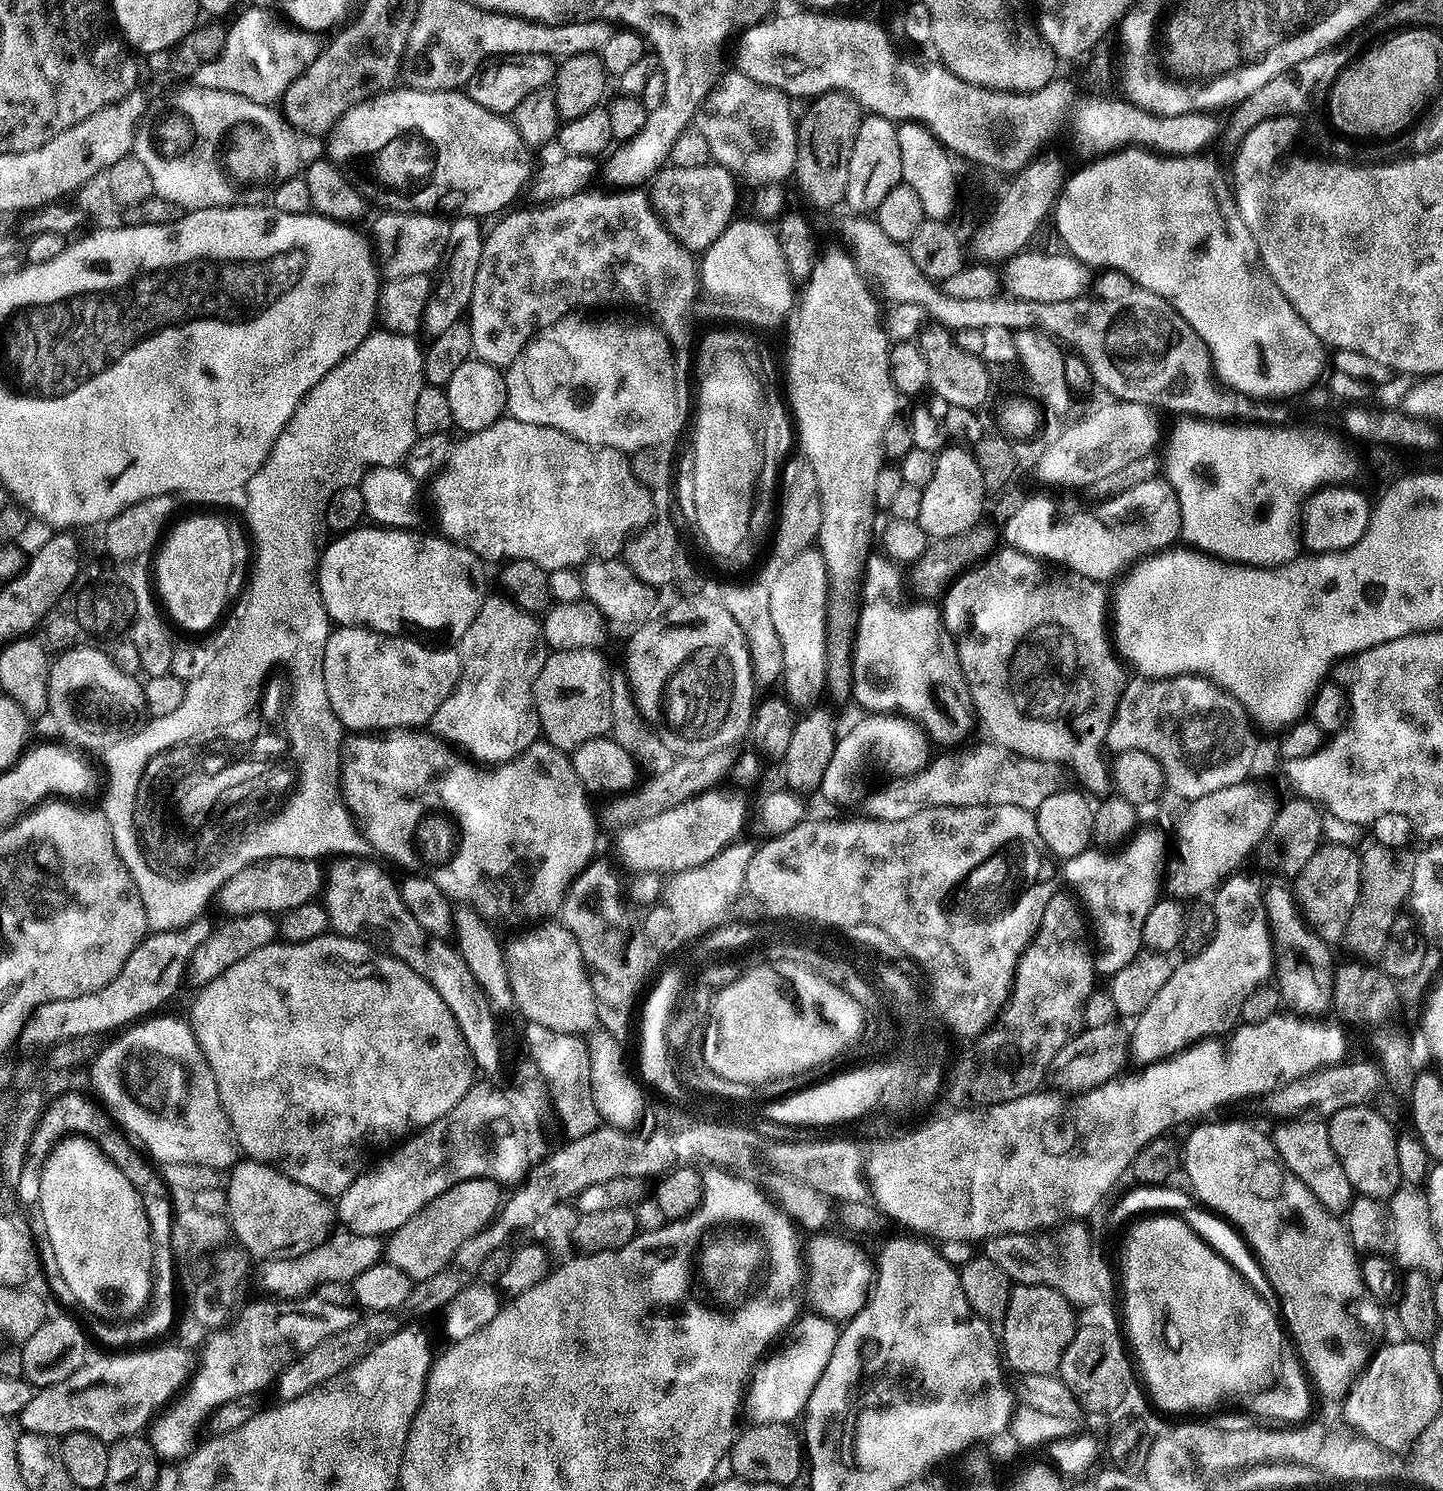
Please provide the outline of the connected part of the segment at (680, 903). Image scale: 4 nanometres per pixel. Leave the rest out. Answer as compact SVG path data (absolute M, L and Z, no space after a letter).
M740 843L729 844L702 866L694 866L685 872L674 872L667 877L663 885L662 904L672 912L679 927L688 927L690 931L708 928L713 921L720 919L720 911L723 911L732 896L740 898L744 891L741 873L746 870L754 851L753 845Z

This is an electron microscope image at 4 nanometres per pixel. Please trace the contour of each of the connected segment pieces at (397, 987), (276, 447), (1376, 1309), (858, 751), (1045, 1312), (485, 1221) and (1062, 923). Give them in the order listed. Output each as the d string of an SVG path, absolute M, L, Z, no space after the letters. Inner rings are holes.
M323 934L301 944L267 944L262 946L262 950L254 950L254 954L246 954L242 962L234 962L230 970L218 974L214 982L199 989L195 996L190 1017L192 1032L196 1035L198 1046L214 1074L220 1104L232 1124L232 1135L236 1138L239 1151L245 1157L279 1168L294 1182L310 1186L310 1190L329 1198L340 1197L350 1186L350 1182L360 1177L360 1148L391 1149L409 1134L430 1126L438 1118L454 1110L454 1106L462 1102L466 1090L470 1090L474 1082L472 1055L462 1038L458 1022L454 1022L454 1014L450 1014L446 1002L442 1002L438 995L438 990L434 990L434 986L430 986L426 978L414 974L414 970L410 970L406 962L397 960L387 952L377 950L371 943L354 936Z
M373 330L368 337L358 345L353 352L334 370L330 370L316 383L311 390L300 399L299 406L292 417L286 422L284 429L278 434L272 449L264 459L264 464L250 477L246 489L248 495L248 520L246 528L254 545L254 559L250 564L250 575L246 580L240 601L236 604L236 625L224 645L220 644L214 654L214 660L199 676L187 681L184 686L182 702L170 714L153 716L147 722L141 723L131 736L114 742L109 748L103 749L104 776L108 781L104 784L104 801L98 804L106 822L110 826L110 834L114 838L114 846L126 866L126 870L134 878L134 886L138 886L142 906L146 910L148 926L152 932L175 932L184 928L190 922L201 919L205 915L204 907L210 904L210 893L219 891L238 870L258 863L259 860L269 860L275 856L298 858L299 860L316 860L330 852L332 854L360 854L365 851L366 841L360 835L356 821L349 815L344 802L338 793L341 791L340 776L342 765L342 725L334 710L330 710L330 698L326 698L326 682L322 678L322 654L328 641L330 621L328 612L320 597L320 588L316 584L318 567L318 547L316 539L320 536L324 508L334 490L342 490L342 486L359 482L367 469L380 466L397 467L407 456L412 443L417 440L414 426L414 402L418 402L420 389L425 387L424 352L416 345L416 336L403 336L397 332ZM273 661L284 661L291 669L294 678L295 699L303 702L304 711L312 727L312 753L304 754L302 760L303 777L300 779L300 789L295 800L288 805L287 811L280 819L276 819L267 827L247 840L228 856L223 863L208 872L202 880L208 892L198 886L169 887L162 886L160 880L149 872L136 852L134 837L132 837L131 815L132 797L136 788L137 777L144 760L157 752L164 745L182 740L192 733L201 732L214 726L216 721L240 716L241 712L251 707L253 697L256 697L257 685L260 685L261 673Z
M1238 1120L1229 1124L1199 1124L1182 1144L1182 1172L1188 1175L1187 1187L1191 1195L1195 1199L1197 1196L1218 1215L1225 1216L1248 1239L1264 1267L1265 1278L1272 1283L1280 1299L1279 1311L1291 1339L1293 1336L1297 1346L1304 1348L1302 1360L1315 1391L1320 1396L1329 1393L1337 1397L1344 1392L1345 1385L1357 1380L1368 1367L1384 1332L1381 1305L1366 1290L1360 1273L1362 1264L1348 1238L1347 1227L1337 1213L1327 1212L1322 1202L1318 1202L1318 1198L1314 1198L1314 1194L1310 1194L1310 1190L1306 1190L1299 1178L1278 1159L1276 1145L1269 1133L1267 1136Z
M868 714L865 720L860 720L848 733L841 735L836 741L836 749L830 758L830 766L826 766L826 774L822 778L818 792L824 795L832 804L856 804L865 799L866 787L860 779L864 772L876 772L881 768L888 778L903 778L912 776L929 763L928 748L930 741L923 728L915 719L904 714Z
M1045 1284L1015 1285L1002 1321L1002 1327L1004 1327L1002 1356L1007 1367L1009 1369L1012 1367L1013 1373L1022 1376L1026 1374L1057 1375L1062 1354L1066 1346L1070 1346L1078 1327L1075 1314L1077 1315L1074 1305L1066 1298L1062 1298L1062 1294L1058 1294L1058 1290L1050 1286Z
M473 1178L466 1182L458 1182L450 1190L438 1194L418 1214L411 1216L405 1224L398 1226L386 1240L387 1263L398 1266L402 1274L406 1274L413 1280L425 1280L442 1266L446 1266L452 1255L470 1238L475 1232L480 1232L492 1223L502 1203L501 1185L495 1180Z
M1058 890L1050 902L1046 902L1042 922L1020 956L1008 1002L1014 1002L1014 1012L1018 1016L1040 1024L1038 1028L1044 1034L1046 1046L1044 1052L1056 1056L1062 1046L1072 1039L1074 1030L1084 1024L1086 998L1090 998L1097 987L1096 980L1098 973L1094 948L1090 943L1090 928L1085 913L1075 895Z

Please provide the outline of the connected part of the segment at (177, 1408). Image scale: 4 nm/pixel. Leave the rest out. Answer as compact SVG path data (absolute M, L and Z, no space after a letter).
M315 1298L265 1301L265 1304L246 1305L240 1320L233 1319L226 1330L209 1335L212 1337L205 1342L200 1356L198 1352L198 1363L186 1387L151 1421L146 1439L151 1445L158 1445L161 1461L183 1461L197 1447L196 1431L205 1427L216 1408L242 1395L262 1393L268 1383L269 1387L277 1379L281 1369L292 1363L294 1354L318 1346L322 1338L354 1326L358 1319L355 1307L330 1306Z

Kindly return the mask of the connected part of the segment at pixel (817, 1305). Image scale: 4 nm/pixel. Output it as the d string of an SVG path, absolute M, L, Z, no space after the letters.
M816 1234L811 1237L808 1250L803 1253L802 1260L806 1265L806 1286L808 1282L808 1308L818 1316L824 1316L835 1322L847 1322L862 1310L862 1306L868 1300L868 1294L874 1279L874 1264L868 1256L856 1244L843 1240L840 1236L824 1236Z

